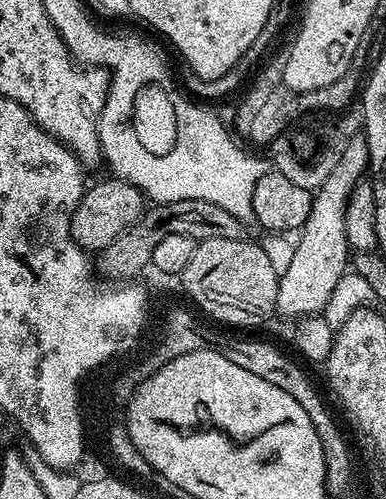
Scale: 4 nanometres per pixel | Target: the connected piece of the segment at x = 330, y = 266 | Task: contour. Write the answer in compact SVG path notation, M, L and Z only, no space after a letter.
M355 137L344 149L344 153L340 153L340 161L336 161L324 185L318 187L312 209L308 213L308 221L304 221L296 235L292 265L288 265L288 269L284 269L284 273L278 277L279 316L287 315L293 321L298 321L325 312L328 297L332 297L336 281L340 281L340 277L346 274L348 260L352 255L344 233L348 197L352 197L356 185L363 182L369 166L370 154L365 138Z

